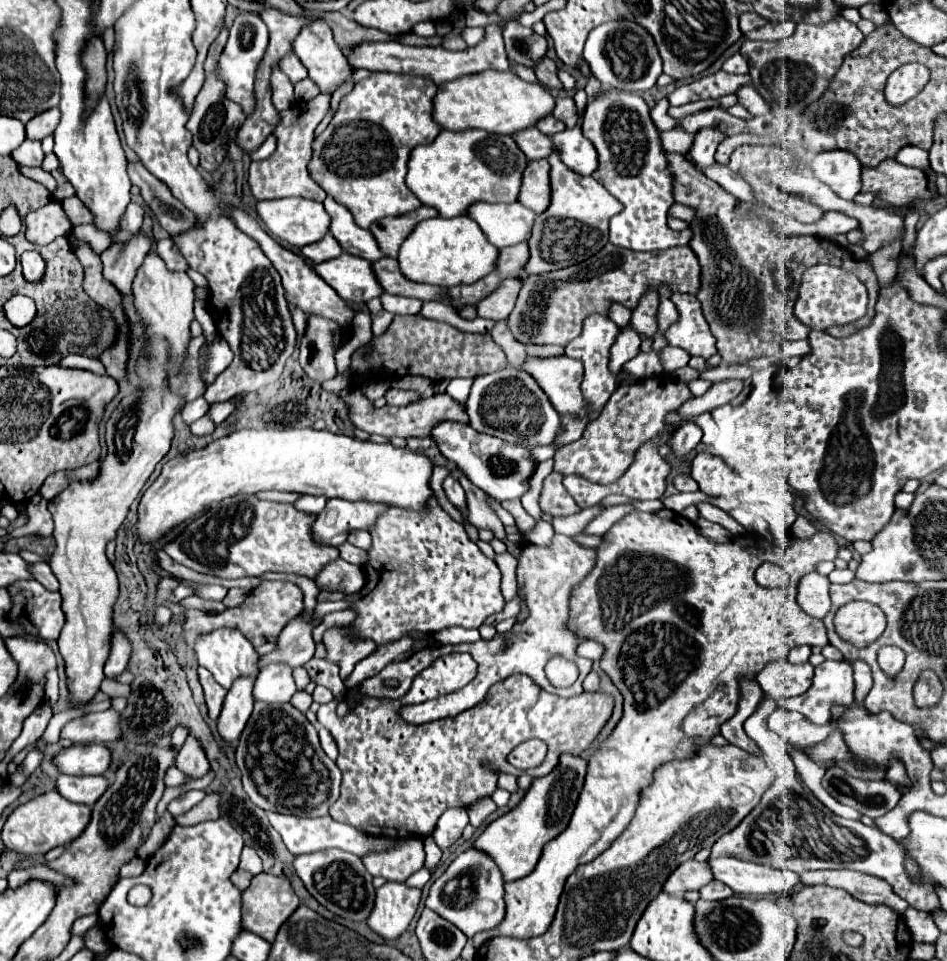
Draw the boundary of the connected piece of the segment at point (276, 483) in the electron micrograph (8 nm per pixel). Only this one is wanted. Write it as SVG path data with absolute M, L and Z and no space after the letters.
M243 429L243 431L235 431L227 437L221 437L203 449L169 459L163 465L159 477L153 481L153 485L141 497L137 533L147 543L155 543L163 533L171 531L171 527L177 527L183 521L193 521L195 517L203 515L207 511L207 507L215 501L221 501L221 499L237 495L237 493L257 493L257 491L267 491L267 489L323 495L327 499L339 497L339 499L347 499L347 501L373 501L373 503L385 503L389 507L423 511L423 509L427 509L427 501L433 497L429 479L431 479L431 461L423 453L411 451L407 447L359 441L355 437L329 433L327 429L323 429L323 431L317 431L317 429L287 429L287 431Z

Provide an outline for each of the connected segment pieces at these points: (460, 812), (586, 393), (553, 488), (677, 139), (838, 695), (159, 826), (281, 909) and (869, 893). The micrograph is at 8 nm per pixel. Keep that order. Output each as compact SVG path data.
M447 809L447 813L441 815L441 819L437 823L437 829L433 833L435 843L441 849L453 845L461 837L461 833L463 833L467 823L469 823L469 819L467 819L465 809Z
M591 315L591 317L587 317L587 323L583 325L583 333L565 347L565 355L579 359L585 367L585 377L583 377L581 389L583 389L583 397L589 401L589 419L599 417L599 413L603 411L603 405L607 403L607 397L611 397L611 389L615 389L615 383L617 383L617 379L611 377L611 371L607 369L609 349L615 343L617 331L619 331L617 325L613 325L613 321L609 317Z
M551 471L544 480L543 490L539 495L539 507L543 513L551 517L567 517L579 513L579 505L575 505L573 497L563 487L563 475Z
M679 125L673 127L671 131L661 131L661 141L665 151L669 153L685 153L687 149L691 149L691 133L687 133L685 129L681 129Z
M825 661L819 667L815 667L815 677L813 677L813 685L809 687L809 691L805 695L799 695L795 699L787 699L781 701L781 705L793 705L797 707L799 713L807 715L811 721L815 723L827 723L831 719L831 709L841 705L841 707L851 707L855 697L853 697L853 669L849 663L845 661Z
M165 813L165 815L155 823L155 827L153 827L149 839L139 847L137 857L141 857L141 859L149 859L149 857L151 857L151 855L153 855L153 853L167 841L167 837L171 835L173 827L175 827L175 819L173 819L169 813Z
M259 873L253 877L249 889L243 891L243 929L251 931L265 941L275 941L279 927L291 917L291 913L299 907L299 897L291 889L291 883L283 877Z
M807 871L801 873L801 881L805 885L841 887L863 903L889 905L899 915L907 909L907 901L901 899L887 881L873 875L863 875L859 871Z

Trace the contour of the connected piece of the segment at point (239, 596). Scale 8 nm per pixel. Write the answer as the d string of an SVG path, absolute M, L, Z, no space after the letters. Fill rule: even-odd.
M229 589L229 593L227 593L227 597L223 599L223 603L225 603L227 607L235 607L235 605L241 605L243 599L245 599L245 591L243 591L243 589Z

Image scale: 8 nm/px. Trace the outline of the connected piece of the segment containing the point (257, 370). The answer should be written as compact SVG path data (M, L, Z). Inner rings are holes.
M223 215L211 217L201 227L191 229L191 233L183 233L183 237L173 237L173 239L179 245L189 267L199 271L201 275L205 275L205 279L209 281L209 287L213 291L213 295L209 299L211 315L217 323L221 337L227 339L227 343L231 345L231 349L235 353L233 363L215 379L215 383L211 383L207 387L203 397L209 403L229 401L237 393L257 391L257 389L277 381L283 371L285 361L291 357L291 353L295 349L297 333L295 333L295 327L291 321L291 313L287 309L285 291L281 287L281 277L279 277L277 269L271 265L271 261L265 257L265 253L261 251L259 243L255 239L251 239L249 235L245 235L241 229L237 229L237 225L229 217L223 217Z

